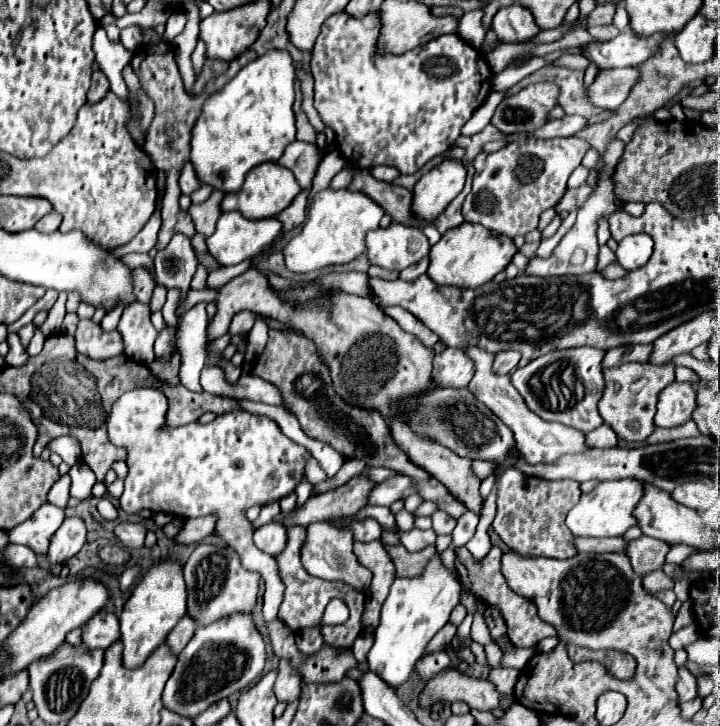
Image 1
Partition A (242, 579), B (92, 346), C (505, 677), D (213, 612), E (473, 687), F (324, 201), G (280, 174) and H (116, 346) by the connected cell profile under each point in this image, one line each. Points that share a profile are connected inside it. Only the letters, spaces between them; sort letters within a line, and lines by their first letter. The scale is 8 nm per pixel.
A D
B H
C
E
F
G

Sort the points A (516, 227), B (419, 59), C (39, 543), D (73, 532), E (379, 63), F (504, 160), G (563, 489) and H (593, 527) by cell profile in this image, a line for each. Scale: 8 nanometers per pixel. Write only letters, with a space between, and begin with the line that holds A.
A F
B E
C
D
G
H

